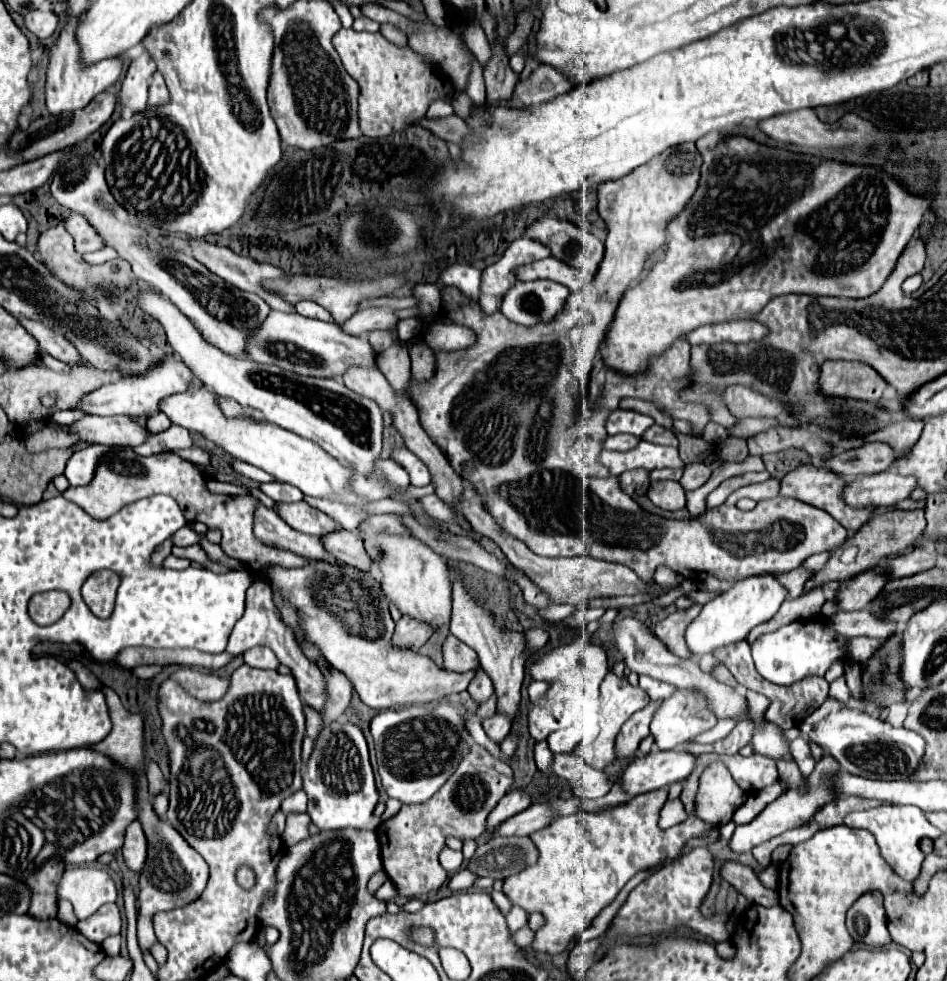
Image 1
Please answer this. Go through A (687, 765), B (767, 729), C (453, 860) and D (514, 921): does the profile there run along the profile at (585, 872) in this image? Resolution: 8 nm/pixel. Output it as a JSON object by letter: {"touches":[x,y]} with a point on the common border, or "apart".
{"A":{"touches":[693,770]},"B":{"touches":[764,757]},"C":"apart","D":{"touches":[521,907]}}

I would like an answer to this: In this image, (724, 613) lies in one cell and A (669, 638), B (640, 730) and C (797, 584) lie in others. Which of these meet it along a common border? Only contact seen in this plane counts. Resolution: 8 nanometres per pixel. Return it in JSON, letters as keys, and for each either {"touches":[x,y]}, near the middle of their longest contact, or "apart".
{"A":{"touches":[685,631]},"B":"apart","C":{"touches":[781,584]}}

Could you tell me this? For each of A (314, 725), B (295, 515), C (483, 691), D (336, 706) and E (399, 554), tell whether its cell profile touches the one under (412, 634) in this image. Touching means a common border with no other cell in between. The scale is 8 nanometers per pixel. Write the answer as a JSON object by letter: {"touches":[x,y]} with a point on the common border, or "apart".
{"A":"apart","B":"apart","C":"apart","D":"apart","E":{"touches":[420,619]}}

